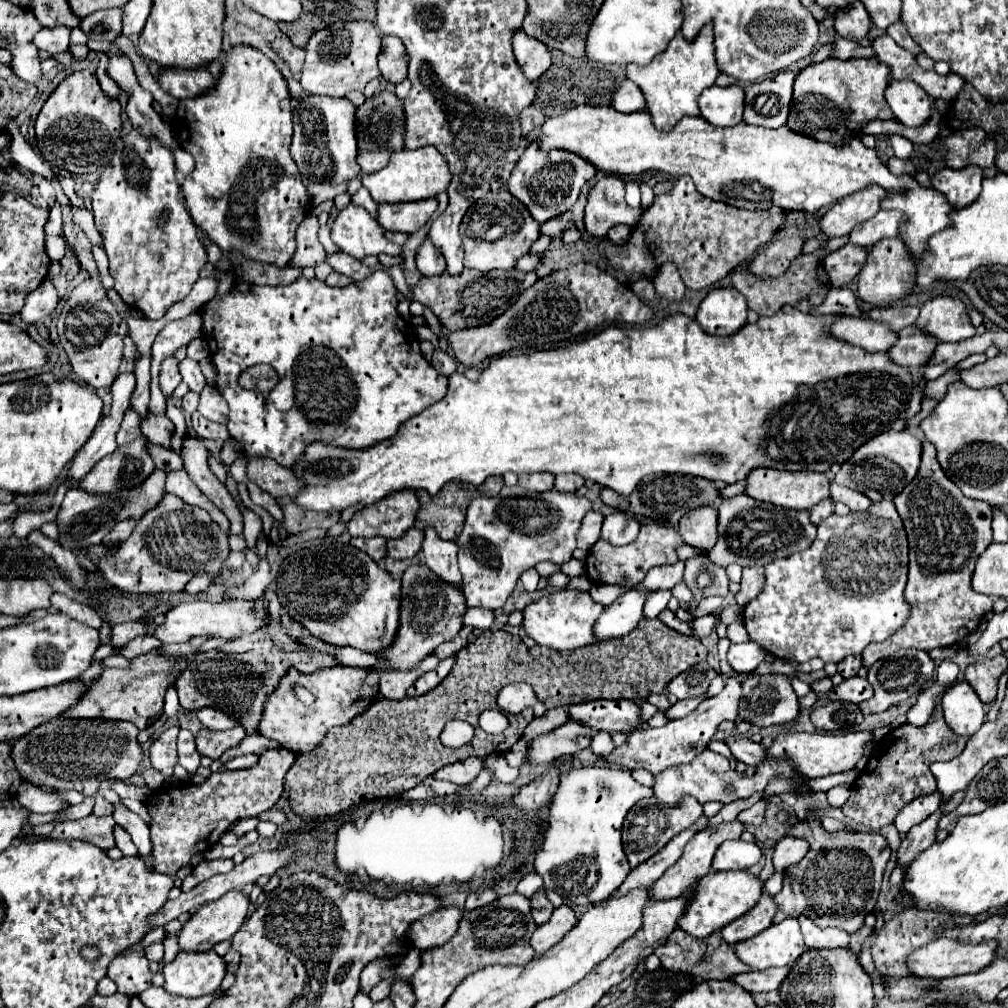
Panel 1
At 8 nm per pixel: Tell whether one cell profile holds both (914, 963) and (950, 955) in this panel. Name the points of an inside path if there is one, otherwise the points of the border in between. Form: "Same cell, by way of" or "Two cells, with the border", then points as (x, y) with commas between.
Same cell, by way of (932, 963)

